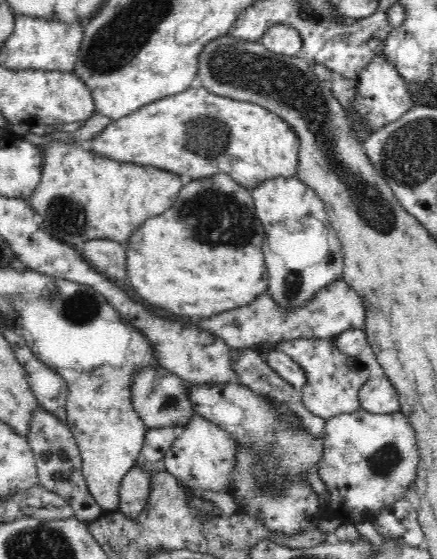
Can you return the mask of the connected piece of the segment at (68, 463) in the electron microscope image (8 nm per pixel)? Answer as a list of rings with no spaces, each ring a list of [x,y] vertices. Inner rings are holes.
[[[38,405],[34,409],[34,415],[30,421],[28,440],[35,455],[40,485],[67,500],[76,518],[95,524],[98,517],[104,514],[104,511],[87,487],[83,475],[82,456],[68,423],[60,421],[52,413],[48,413],[41,405]]]

